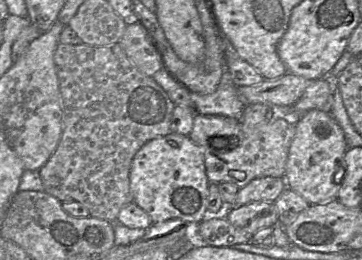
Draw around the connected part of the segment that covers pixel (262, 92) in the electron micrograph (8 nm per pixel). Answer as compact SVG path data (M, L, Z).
M286 73L277 79L264 79L251 86L237 87L237 94L244 105L264 103L275 106L292 106L314 80Z

